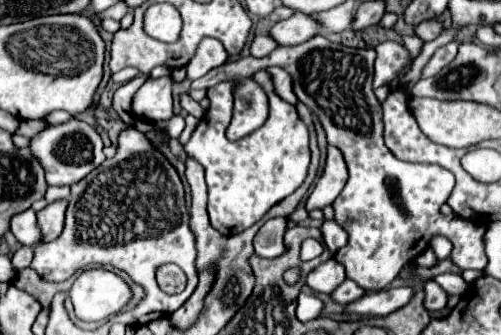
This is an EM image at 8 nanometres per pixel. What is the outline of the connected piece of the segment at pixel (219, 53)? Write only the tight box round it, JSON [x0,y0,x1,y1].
[186,38,228,80]

